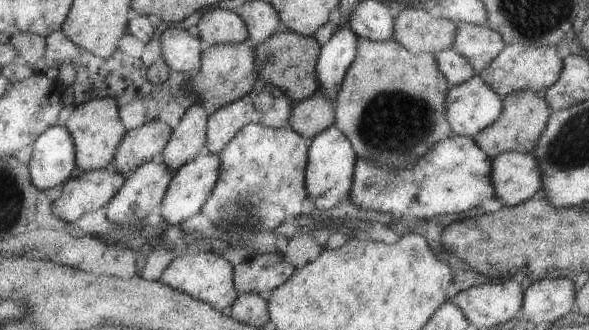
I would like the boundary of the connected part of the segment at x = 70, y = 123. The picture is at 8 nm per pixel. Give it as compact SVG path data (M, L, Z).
M100 98L79 102L69 115L65 126L70 130L76 144L76 163L83 171L98 171L114 162L118 148L128 129L120 117L120 105L115 99Z

